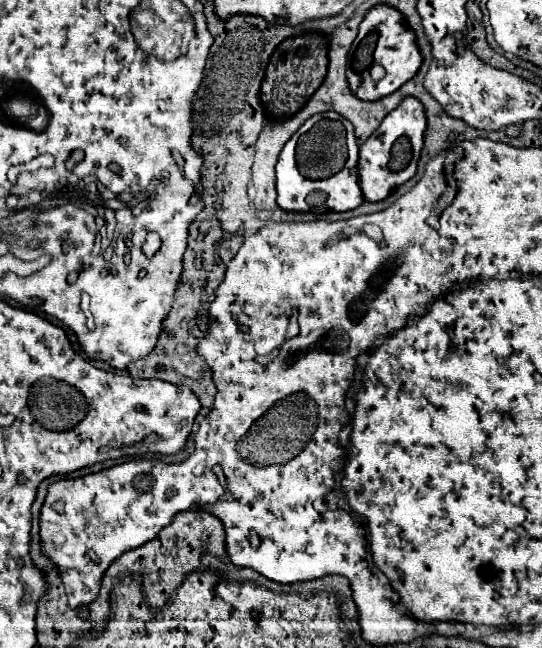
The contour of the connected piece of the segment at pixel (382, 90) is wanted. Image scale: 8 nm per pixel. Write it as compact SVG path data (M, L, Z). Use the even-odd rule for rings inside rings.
M376 4L372 6L364 20L360 22L358 36L350 48L348 54L348 82L352 92L360 96L362 100L378 100L394 90L398 90L402 84L406 84L420 68L422 64L422 54L416 44L416 34L410 34L408 24L404 22L404 16L400 10L396 10L390 4ZM372 64L380 64L386 70L386 76L382 80L372 80L370 78L370 68Z

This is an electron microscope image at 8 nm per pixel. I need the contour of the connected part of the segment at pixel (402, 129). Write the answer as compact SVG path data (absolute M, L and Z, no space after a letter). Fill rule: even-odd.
M406 96L398 108L394 108L380 124L376 134L372 134L360 146L360 188L364 198L370 202L384 200L394 188L404 184L416 174L416 166L420 160L420 152L424 146L424 132L426 132L426 114L424 104L414 98Z

